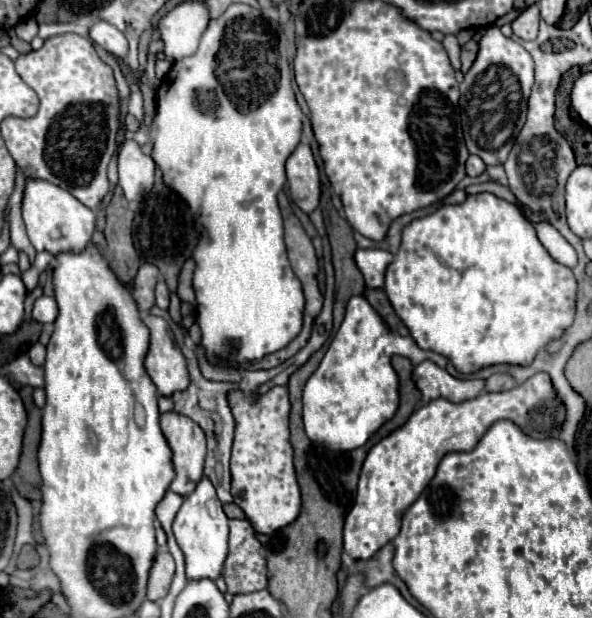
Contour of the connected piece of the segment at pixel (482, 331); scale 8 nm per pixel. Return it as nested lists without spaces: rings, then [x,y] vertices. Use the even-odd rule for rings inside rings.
[[[480,193],[480,195],[468,195],[468,199],[464,203],[458,205],[444,205],[438,211],[414,219],[410,225],[406,225],[402,229],[402,243],[400,249],[396,253],[396,259],[388,265],[386,269],[386,281],[384,281],[384,291],[396,311],[396,315],[402,319],[402,323],[408,327],[410,335],[414,337],[414,341],[422,347],[422,349],[430,349],[436,351],[444,357],[448,357],[454,367],[460,373],[472,373],[478,371],[486,365],[496,365],[496,363],[518,363],[518,365],[530,365],[532,359],[536,357],[536,353],[550,341],[562,335],[562,331],[566,327],[570,327],[570,323],[574,321],[574,299],[576,299],[576,279],[572,275],[570,267],[564,267],[560,263],[556,263],[548,251],[542,247],[542,243],[536,237],[536,231],[532,227],[530,221],[526,221],[522,217],[522,213],[518,211],[518,207],[514,203],[508,203],[504,199],[498,199],[492,193]]]

